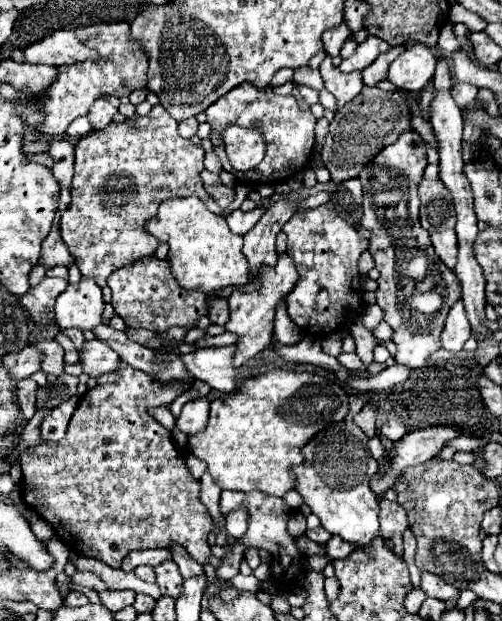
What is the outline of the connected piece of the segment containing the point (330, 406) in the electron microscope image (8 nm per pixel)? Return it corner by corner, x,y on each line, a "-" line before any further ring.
274,369
258,377
246,379
238,393
228,393
214,399
210,403
208,427
196,435
190,435
188,441
192,453
208,463
208,473
214,477
214,481
218,481
222,489
234,489
234,491
258,489
266,495
284,497
296,485
292,467
304,461
302,447
310,439
314,439
324,427
344,421
348,409
350,409
348,393
338,381
332,381
318,373

